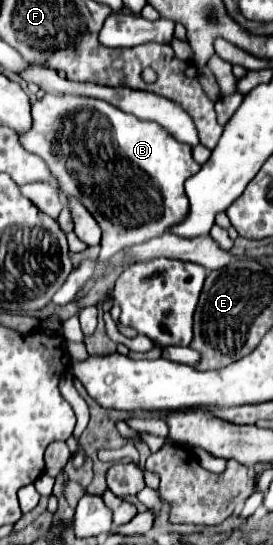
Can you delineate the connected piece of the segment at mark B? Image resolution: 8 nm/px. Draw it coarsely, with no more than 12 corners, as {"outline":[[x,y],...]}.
{"outline":[[86,96],[18,134],[102,230],[96,268],[188,216],[192,146]]}

